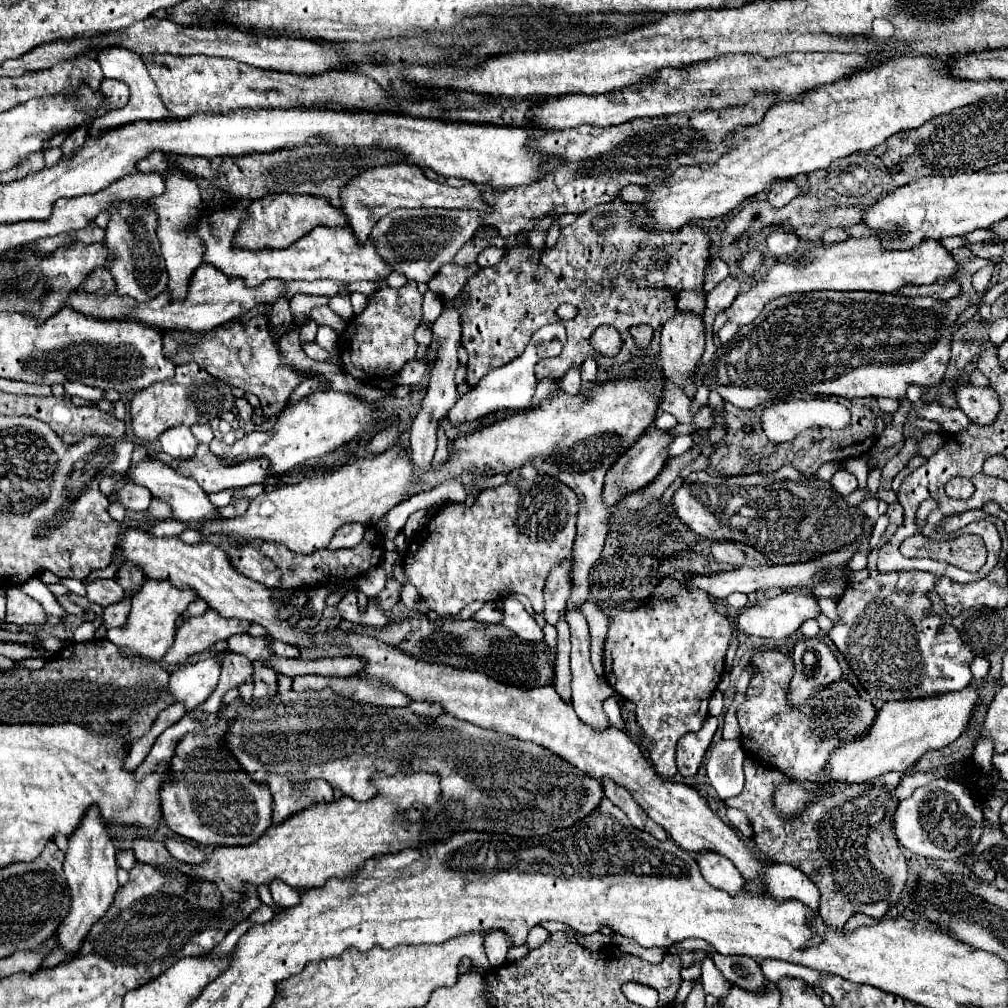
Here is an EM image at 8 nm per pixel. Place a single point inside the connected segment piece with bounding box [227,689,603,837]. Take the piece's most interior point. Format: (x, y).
(510, 786)

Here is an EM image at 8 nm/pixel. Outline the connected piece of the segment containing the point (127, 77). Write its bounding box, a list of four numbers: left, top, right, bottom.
[97,47,169,125]

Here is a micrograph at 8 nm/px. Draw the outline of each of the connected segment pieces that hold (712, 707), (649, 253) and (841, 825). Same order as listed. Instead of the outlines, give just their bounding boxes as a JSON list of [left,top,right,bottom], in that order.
[[709,691,725,717],[459,201,709,385],[727,759,907,927]]

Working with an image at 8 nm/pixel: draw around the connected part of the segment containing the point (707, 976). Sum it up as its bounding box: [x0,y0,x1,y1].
[701,957,731,997]

